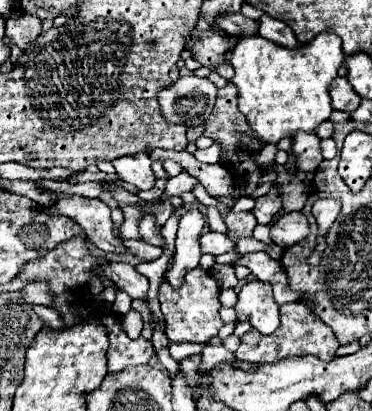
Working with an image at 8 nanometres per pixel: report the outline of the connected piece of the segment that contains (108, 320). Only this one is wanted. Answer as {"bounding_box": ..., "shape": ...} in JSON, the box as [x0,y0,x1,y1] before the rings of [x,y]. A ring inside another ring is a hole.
{"bounding_box":[100,314,154,372],"shape":[[[104,314],[100,318],[100,322],[106,326],[108,330],[108,338],[110,338],[110,348],[108,348],[108,372],[120,372],[128,366],[138,366],[138,364],[148,364],[148,360],[154,354],[154,346],[150,340],[146,338],[128,338],[128,334],[124,334],[120,320],[116,314]]]}

